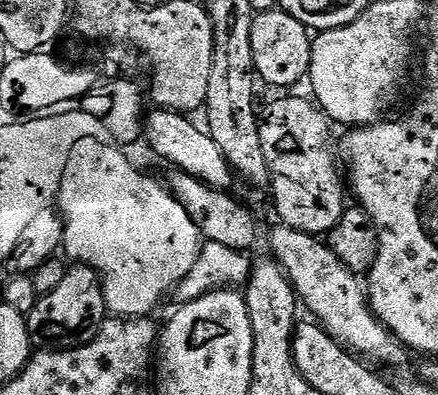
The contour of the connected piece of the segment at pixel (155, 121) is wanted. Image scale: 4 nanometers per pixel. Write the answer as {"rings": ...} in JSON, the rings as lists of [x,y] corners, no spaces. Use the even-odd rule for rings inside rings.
{"rings":[[[154,108],[148,114],[147,120],[144,122],[144,140],[149,140],[149,145],[162,157],[165,161],[173,164],[174,170],[182,173],[190,173],[192,177],[197,177],[200,181],[206,181],[212,189],[230,188],[229,184],[235,181],[235,172],[229,165],[227,159],[223,155],[223,151],[219,151],[219,143],[215,143],[215,139],[211,139],[211,135],[204,128],[201,129],[184,113],[176,113],[170,109]]]}

